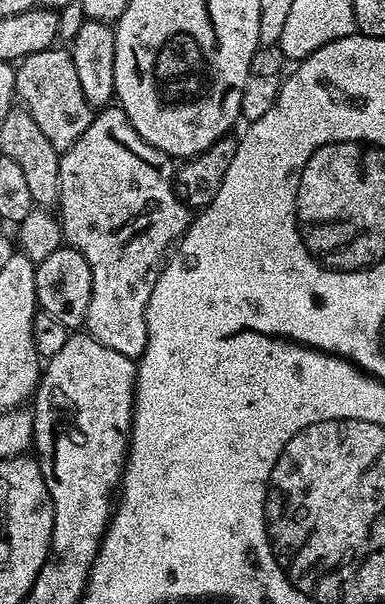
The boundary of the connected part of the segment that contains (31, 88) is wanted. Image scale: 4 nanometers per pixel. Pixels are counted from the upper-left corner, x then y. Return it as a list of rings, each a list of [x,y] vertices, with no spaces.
[[[50,48],[43,52],[31,52],[31,56],[22,58],[16,63],[17,98],[20,105],[39,124],[43,136],[51,140],[51,148],[63,152],[87,132],[95,113],[90,106],[79,76],[75,73],[75,60],[68,49]]]

